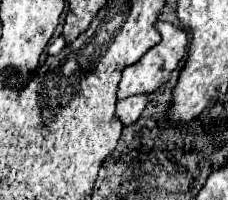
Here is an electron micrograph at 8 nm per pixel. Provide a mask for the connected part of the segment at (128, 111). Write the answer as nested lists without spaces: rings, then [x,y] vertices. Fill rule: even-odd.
[[[130,96],[116,104],[116,116],[120,118],[122,126],[132,126],[140,118],[144,108],[146,108],[146,96]]]

